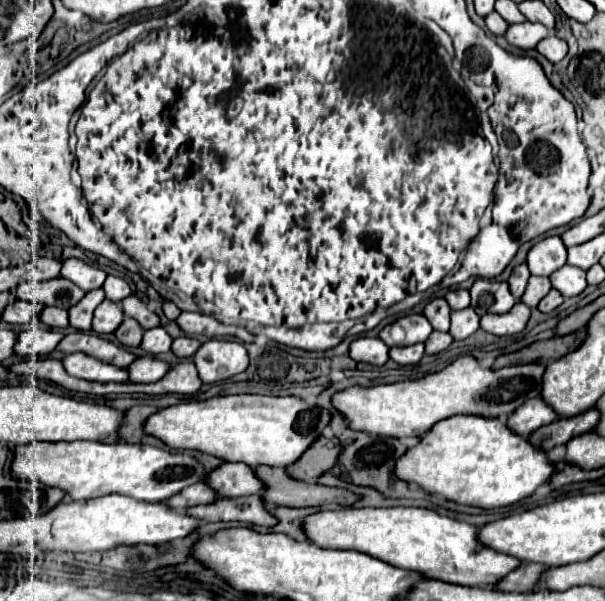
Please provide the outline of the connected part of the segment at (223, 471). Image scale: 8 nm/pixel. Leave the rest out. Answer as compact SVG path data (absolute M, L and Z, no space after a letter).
M224 463L212 471L212 483L222 497L242 497L242 495L262 495L264 481L246 463Z

